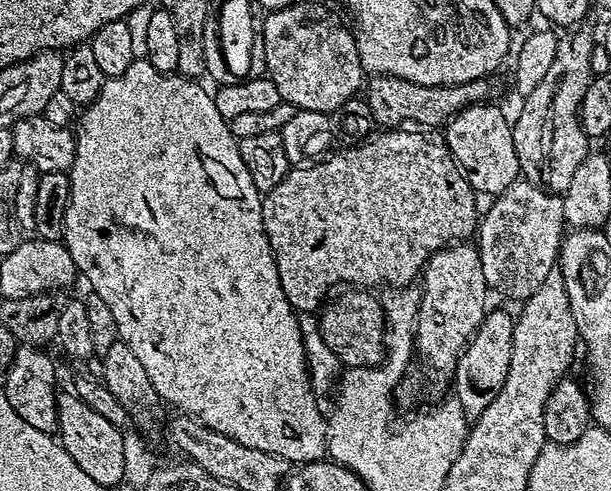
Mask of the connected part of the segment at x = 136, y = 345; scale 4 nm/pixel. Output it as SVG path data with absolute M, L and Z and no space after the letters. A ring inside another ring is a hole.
M136 59L124 75L106 80L97 100L81 110L76 125L77 159L68 171L71 201L64 223L64 244L79 274L90 280L94 288L91 290L104 299L108 307L112 307L112 319L116 319L119 338L132 347L132 352L139 357L144 371L148 371L148 379L152 379L152 387L165 404L167 401L175 405L179 414L193 417L212 431L226 435L228 439L236 439L236 443L244 443L244 447L256 447L256 451L268 451L297 463L318 459L323 456L328 441L328 421L324 413L322 417L318 410L319 398L310 384L299 314L284 295L280 271L264 231L263 194L259 193L256 183L252 183L250 168L238 150L239 138L230 134L229 124L220 111L216 111L213 96L198 85L201 84L189 77L156 71L156 67L145 59Z

